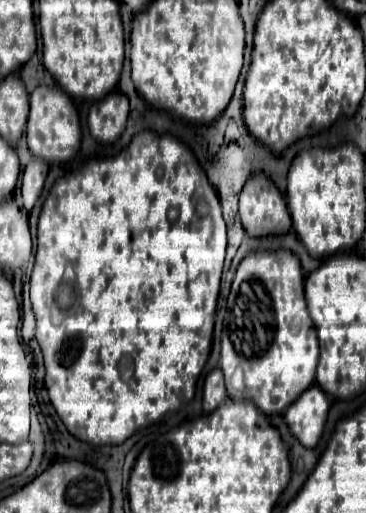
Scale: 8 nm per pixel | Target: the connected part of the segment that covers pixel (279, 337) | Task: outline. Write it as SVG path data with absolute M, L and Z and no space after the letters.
M255 251L237 267L221 339L221 369L231 399L251 399L265 415L281 415L311 383L319 343L307 313L303 269L291 251Z

